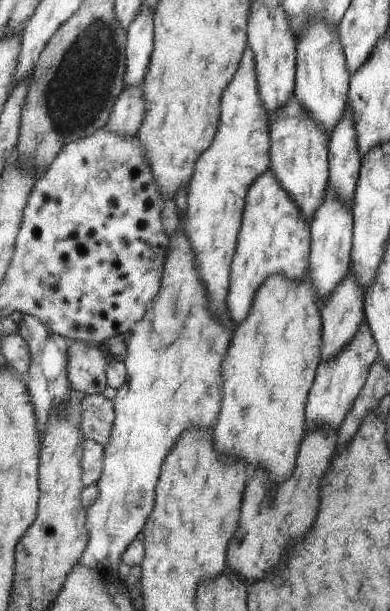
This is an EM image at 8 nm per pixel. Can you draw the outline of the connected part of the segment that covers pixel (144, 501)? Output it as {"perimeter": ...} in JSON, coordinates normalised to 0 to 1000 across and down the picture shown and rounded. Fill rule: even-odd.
{"perimeter":[[[469,349],[459,350],[456,376],[444,378],[444,391],[438,391],[438,404],[433,404],[433,421],[428,427],[428,437],[423,447],[418,447],[418,471],[421,476],[413,480],[413,486],[400,489],[397,502],[392,506],[382,504],[379,514],[369,516],[369,520],[359,527],[349,529],[349,535],[341,542],[333,542],[333,555],[326,566],[326,584],[315,594],[323,601],[323,625],[297,637],[295,650],[287,658],[295,661],[295,692],[287,699],[287,709],[279,725],[267,730],[267,753],[269,753],[269,777],[259,776],[256,787],[249,789],[251,812],[238,827],[223,831],[221,845],[226,846],[226,856],[221,863],[226,864],[226,889],[218,894],[213,912],[208,912],[205,920],[226,930],[238,930],[254,938],[264,938],[272,946],[290,946],[292,949],[305,949],[315,946],[310,941],[310,907],[328,899],[338,885],[356,876],[356,871],[367,869],[377,853],[397,833],[397,817],[400,817],[400,797],[408,794],[410,771],[428,748],[428,743],[438,738],[438,733],[449,728],[459,714],[495,696],[505,696],[503,700],[544,700],[551,696],[556,686],[556,676],[562,676],[562,666],[567,666],[567,650],[574,646],[567,643],[567,594],[572,594],[572,581],[587,568],[587,558],[592,558],[592,548],[597,548],[597,535],[582,532],[577,525],[562,525],[562,519],[541,516],[536,512],[536,483],[528,475],[528,466],[515,457],[515,450],[508,448],[503,437],[503,417],[497,416],[497,408],[492,406],[492,394],[485,391],[482,381],[477,380],[477,355]],[[400,502],[438,502],[444,516],[449,516],[449,535],[444,542],[433,542],[433,552],[428,555],[444,555],[433,561],[433,568],[418,568],[413,565],[413,552],[403,548],[403,543],[392,538],[392,529],[397,529],[397,516],[418,516],[408,506]]]}

